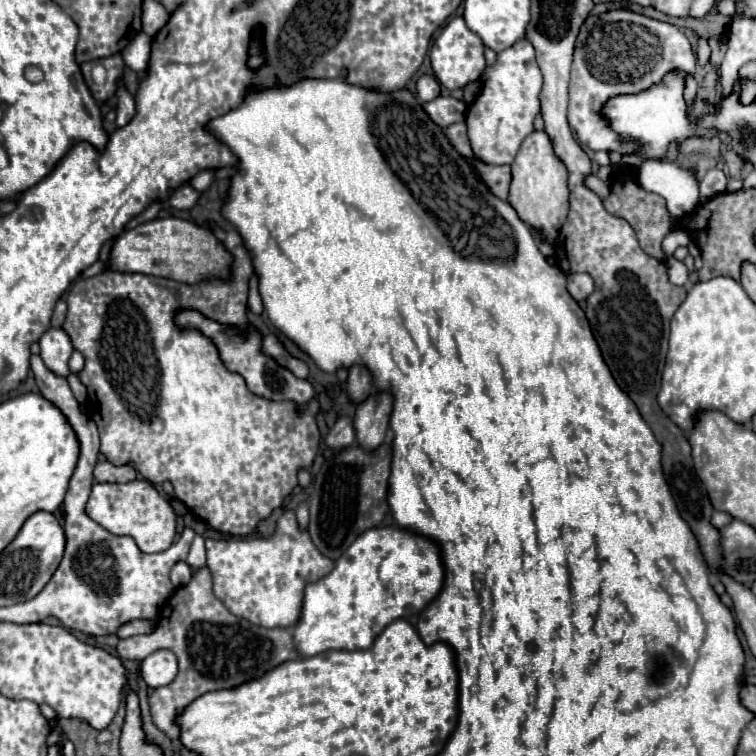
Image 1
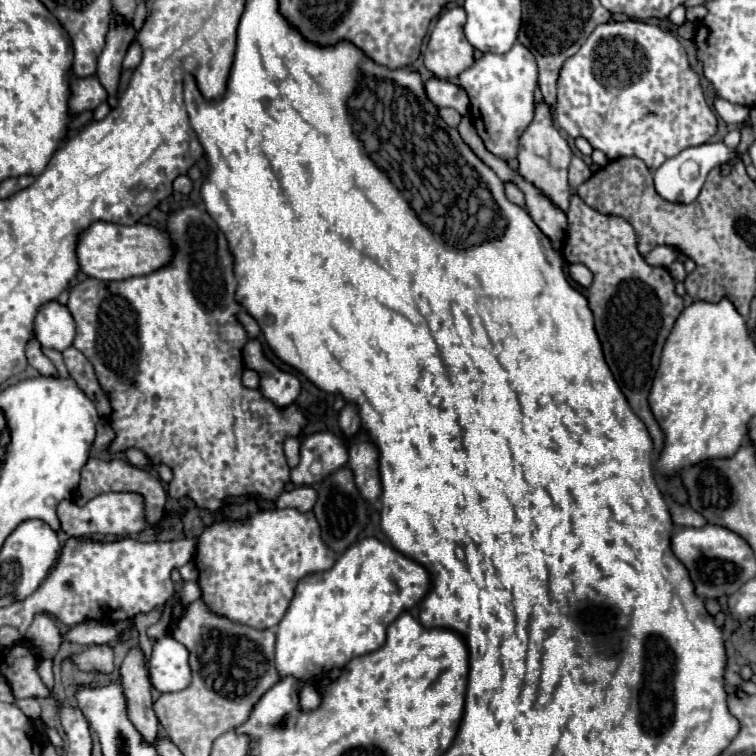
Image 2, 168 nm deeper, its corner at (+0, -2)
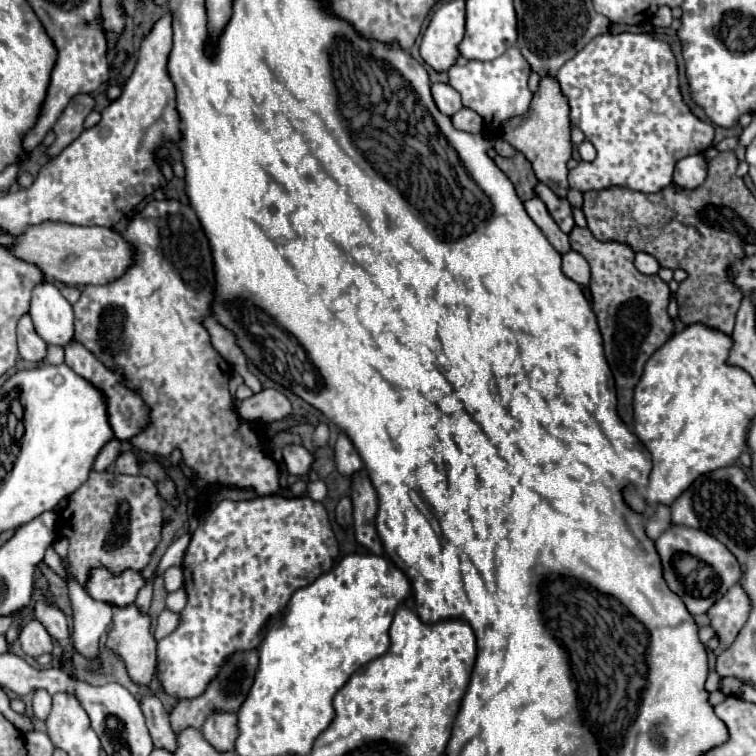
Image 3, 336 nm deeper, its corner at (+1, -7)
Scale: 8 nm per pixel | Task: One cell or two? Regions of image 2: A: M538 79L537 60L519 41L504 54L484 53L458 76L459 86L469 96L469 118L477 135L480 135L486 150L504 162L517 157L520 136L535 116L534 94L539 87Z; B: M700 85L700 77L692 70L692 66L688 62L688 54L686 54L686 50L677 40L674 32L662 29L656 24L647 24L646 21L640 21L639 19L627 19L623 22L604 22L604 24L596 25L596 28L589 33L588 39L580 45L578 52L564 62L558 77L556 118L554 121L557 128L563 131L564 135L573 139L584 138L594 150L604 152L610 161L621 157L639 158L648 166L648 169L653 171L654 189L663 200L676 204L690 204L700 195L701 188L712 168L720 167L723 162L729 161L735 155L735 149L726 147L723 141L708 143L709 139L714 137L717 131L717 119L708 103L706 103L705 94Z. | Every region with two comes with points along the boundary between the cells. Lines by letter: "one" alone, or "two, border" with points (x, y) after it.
A: one
B: two, border (707, 143), (686, 147), (652, 170)

